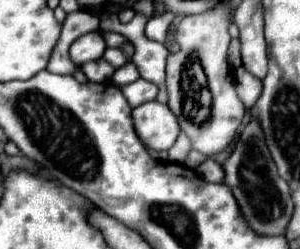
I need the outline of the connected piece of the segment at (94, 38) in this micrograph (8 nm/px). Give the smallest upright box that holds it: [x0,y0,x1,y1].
[69,31,107,67]

